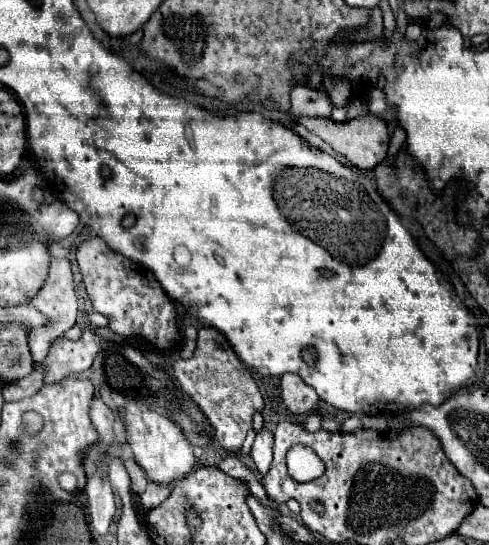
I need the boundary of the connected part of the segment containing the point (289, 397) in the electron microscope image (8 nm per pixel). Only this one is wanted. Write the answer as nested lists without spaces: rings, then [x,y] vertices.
[[[286,373],[280,379],[280,397],[286,403],[288,411],[294,415],[302,415],[314,411],[318,405],[318,395],[312,387],[308,387],[300,375]]]

